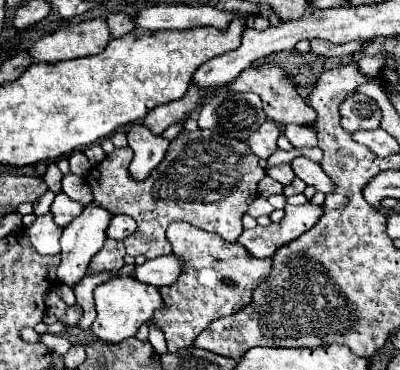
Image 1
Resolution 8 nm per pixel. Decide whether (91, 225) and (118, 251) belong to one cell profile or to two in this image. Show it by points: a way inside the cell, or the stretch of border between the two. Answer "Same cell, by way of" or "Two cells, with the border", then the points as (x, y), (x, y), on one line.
Two cells, with the border (88, 273), (88, 268), (91, 259), (93, 259), (93, 257), (103, 248), (103, 245), (105, 244), (105, 241), (108, 238)

